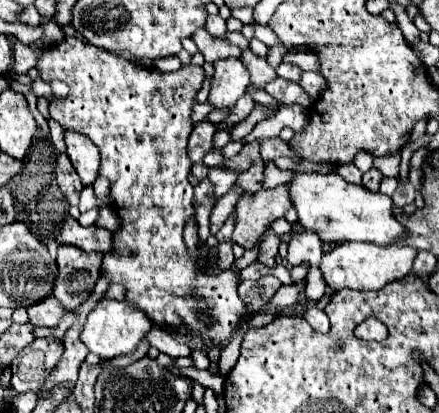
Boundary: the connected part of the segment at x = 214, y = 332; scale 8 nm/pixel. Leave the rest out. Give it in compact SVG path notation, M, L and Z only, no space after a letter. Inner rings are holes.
M66 38L56 46L44 48L36 68L40 72L40 80L48 84L62 80L68 84L68 96L60 98L52 94L52 98L48 98L48 112L62 128L80 132L98 146L102 156L98 178L110 180L110 198L116 214L120 216L120 226L112 232L112 250L102 258L102 276L108 284L122 284L126 288L126 302L146 312L154 324L168 326L174 336L224 346L242 322L248 322L254 316L250 314L250 306L238 296L238 286L242 282L240 270L234 270L232 266L220 270L216 262L200 266L200 260L208 252L206 242L198 240L196 258L192 258L182 236L186 222L196 218L192 202L194 188L188 182L192 160L186 146L194 128L192 106L196 104L196 94L204 82L202 66L190 64L182 66L178 72L164 74L154 66L142 66L140 62L96 48L86 40ZM174 254L180 256L178 262L172 260Z

